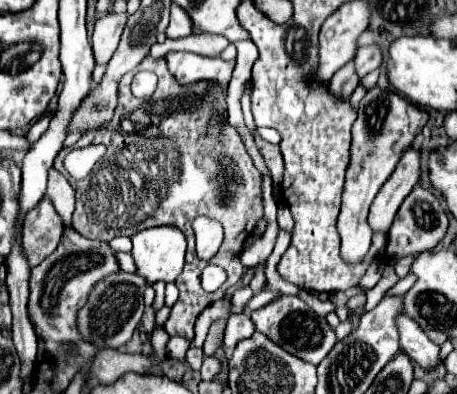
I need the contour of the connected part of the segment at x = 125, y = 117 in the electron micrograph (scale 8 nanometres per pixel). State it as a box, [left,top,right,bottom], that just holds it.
[72,55,264,339]

